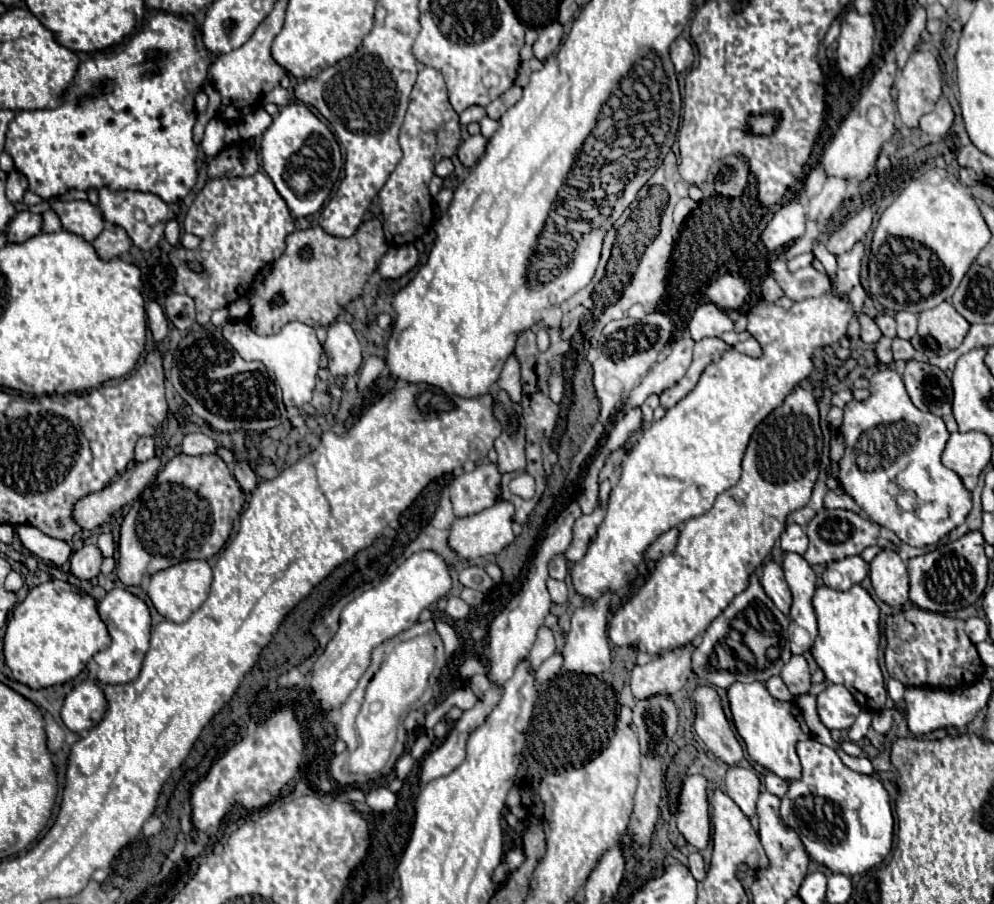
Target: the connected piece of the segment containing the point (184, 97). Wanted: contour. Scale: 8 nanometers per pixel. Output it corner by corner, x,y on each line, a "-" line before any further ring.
157,11
153,13
141,27
139,33
133,33
131,37
127,37
125,41
113,45
111,49
103,49
97,51
93,55
89,55
77,69
73,83
63,91
61,95
61,103
55,109
35,109
35,111
21,111
15,115
15,119
9,123
9,131
7,131
7,143
5,143
5,151
13,157
13,163
17,167
17,171
21,175
27,177
29,181
29,191
39,195
41,199
51,199
51,197
61,197
65,195
69,189
103,189
109,187
111,191
143,191
143,193
153,193
157,197
161,197
165,203
181,203
187,193
193,189
195,181
197,181
197,167
195,167
195,159
197,159
197,145
191,139
191,131
197,123
197,111
195,111
195,95
199,91
203,91
205,83
209,81
209,67
213,63
213,53
209,53
201,41
201,29
189,19
189,15
175,15
175,13
165,13
165,11

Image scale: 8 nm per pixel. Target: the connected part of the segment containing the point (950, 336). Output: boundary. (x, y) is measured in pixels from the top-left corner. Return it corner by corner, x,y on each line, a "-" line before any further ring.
943,301
941,305
919,313
919,329
911,339
911,345
925,357
937,357
957,349
967,331
967,319
961,317
949,301

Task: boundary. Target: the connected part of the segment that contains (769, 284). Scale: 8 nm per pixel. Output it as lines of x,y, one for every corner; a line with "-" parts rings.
767,277
767,279
761,283
761,293
763,293
763,299
765,299
765,301
777,301
777,299
783,295
781,287
775,283
773,277

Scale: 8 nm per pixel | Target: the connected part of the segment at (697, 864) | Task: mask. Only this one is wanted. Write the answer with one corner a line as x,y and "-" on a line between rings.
691,853
689,855
689,865
687,869
691,871
691,875
697,879
697,881
703,881
705,879
705,863
703,863
703,857
699,853

